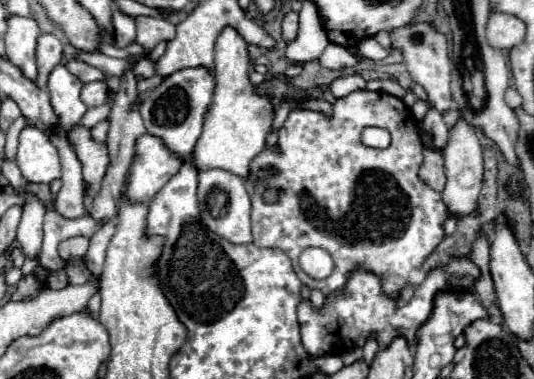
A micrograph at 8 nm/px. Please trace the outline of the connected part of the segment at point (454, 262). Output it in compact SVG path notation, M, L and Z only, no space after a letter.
M451 257L445 265L439 265L435 269L431 269L425 277L425 281L421 285L417 285L415 289L415 295L411 297L409 303L405 303L403 307L397 305L397 299L385 295L381 291L381 279L379 275L371 273L371 271L365 271L361 267L353 269L345 281L345 287L341 291L335 291L335 293L329 293L325 297L325 303L321 309L315 309L311 305L309 299L301 299L301 303L297 305L297 315L299 315L299 325L301 325L301 339L303 339L303 347L307 349L309 355L341 355L343 351L349 351L353 347L363 347L367 337L371 333L377 333L377 345L379 349L387 349L391 345L391 341L395 337L405 337L407 339L407 345L409 349L415 349L417 345L417 329L429 319L431 311L433 311L433 301L435 301L435 295L439 291L473 291L473 283L479 279L479 267L465 259L465 257Z

